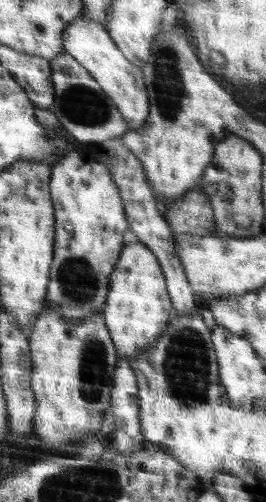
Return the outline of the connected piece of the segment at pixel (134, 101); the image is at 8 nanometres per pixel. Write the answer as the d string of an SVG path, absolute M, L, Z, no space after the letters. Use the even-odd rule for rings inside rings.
M79 16L70 21L64 33L65 51L76 59L99 83L103 91L119 108L129 129L138 130L143 127L150 115L149 91L146 89L145 75L119 49L110 32L98 21L89 16Z

